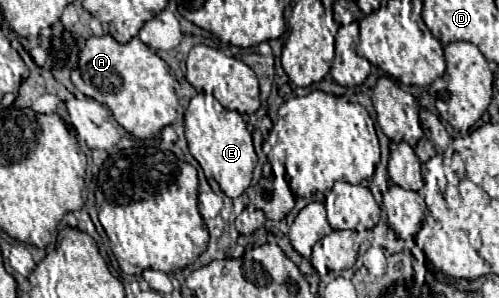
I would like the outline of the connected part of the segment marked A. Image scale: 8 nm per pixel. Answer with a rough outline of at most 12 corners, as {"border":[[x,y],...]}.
{"border":[[91,36],[71,80],[135,138],[175,122],[169,66]]}

